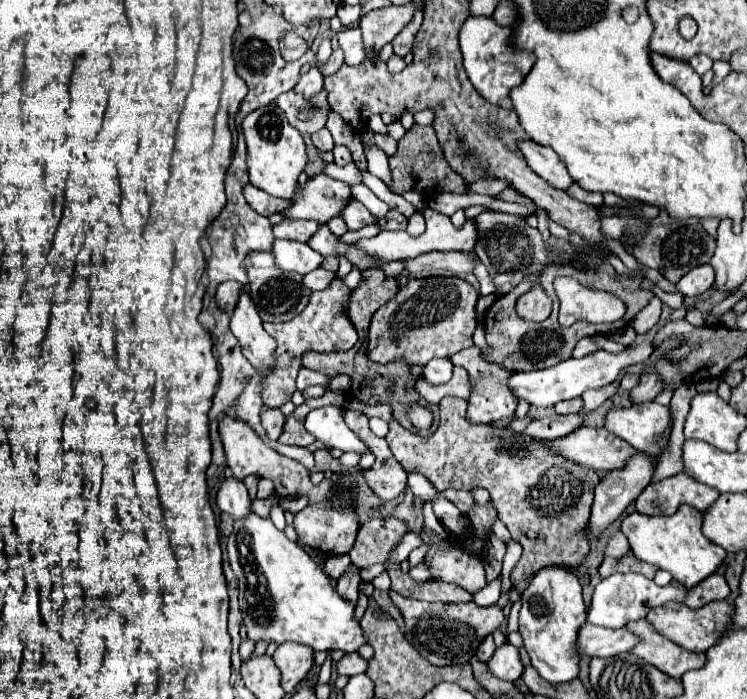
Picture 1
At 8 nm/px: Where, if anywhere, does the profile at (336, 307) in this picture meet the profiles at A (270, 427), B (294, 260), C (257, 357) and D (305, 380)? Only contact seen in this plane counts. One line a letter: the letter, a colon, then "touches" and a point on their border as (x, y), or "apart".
A: touches (272, 407)
B: apart
C: touches (273, 351)
D: touches (296, 378)

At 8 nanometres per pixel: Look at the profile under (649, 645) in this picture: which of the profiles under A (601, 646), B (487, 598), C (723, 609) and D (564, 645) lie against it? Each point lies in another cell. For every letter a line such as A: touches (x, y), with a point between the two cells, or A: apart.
A: touches (633, 634)
B: apart
C: touches (670, 639)
D: apart

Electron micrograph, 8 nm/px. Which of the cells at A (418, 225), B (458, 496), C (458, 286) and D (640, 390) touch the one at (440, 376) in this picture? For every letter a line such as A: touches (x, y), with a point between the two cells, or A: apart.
A: apart
B: apart
C: touches (437, 357)
D: apart

